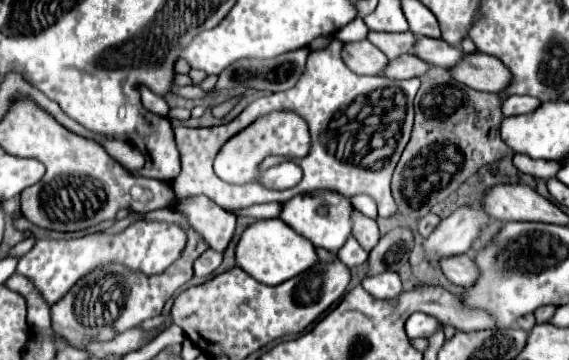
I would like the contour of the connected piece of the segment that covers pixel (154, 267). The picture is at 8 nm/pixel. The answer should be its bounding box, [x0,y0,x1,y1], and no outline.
[16,221,188,305]

